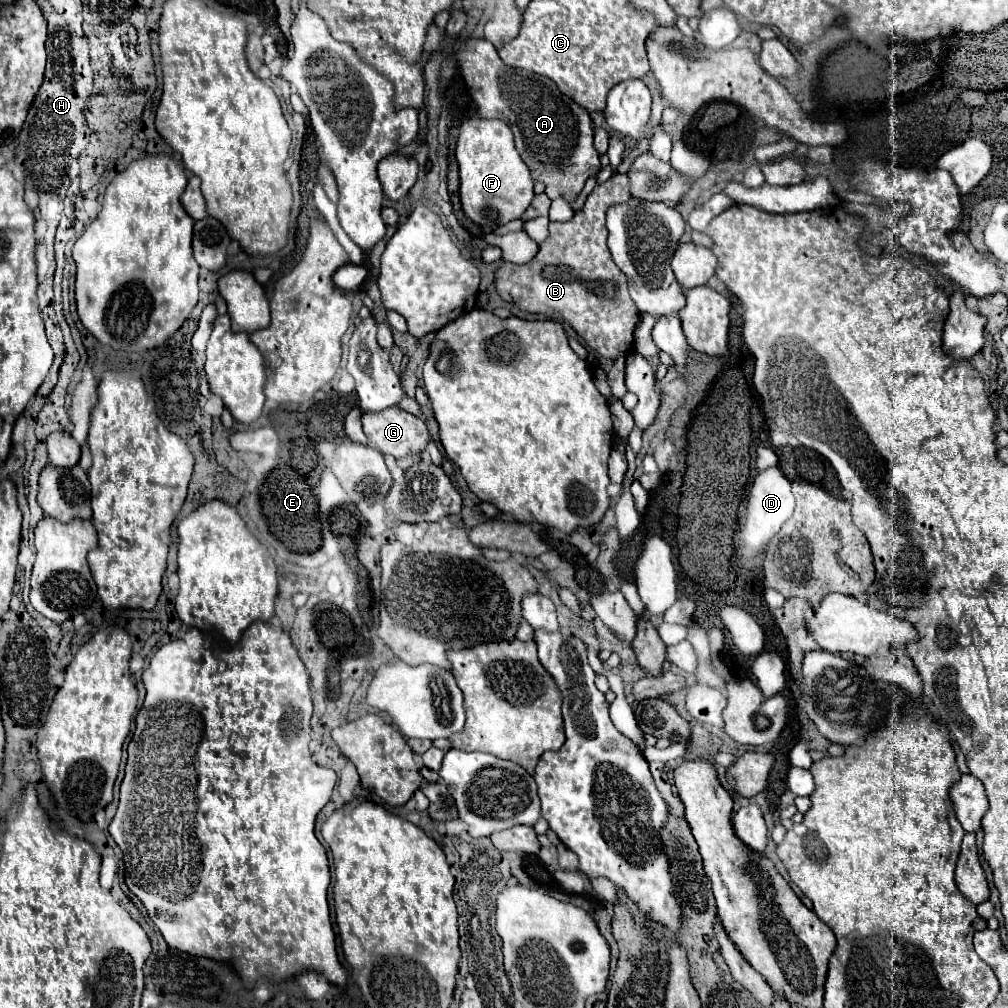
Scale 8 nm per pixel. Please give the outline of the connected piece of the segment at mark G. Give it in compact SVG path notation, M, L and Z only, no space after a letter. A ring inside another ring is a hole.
M398 405L384 411L362 413L362 425L368 445L394 455L396 459L424 451L430 439L426 423L402 411Z

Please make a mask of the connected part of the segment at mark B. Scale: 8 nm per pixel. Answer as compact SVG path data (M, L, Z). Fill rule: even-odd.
M612 175L606 183L594 187L582 211L566 223L550 223L550 235L540 245L538 255L526 265L504 261L494 273L494 287L502 301L516 305L520 311L546 315L566 321L582 341L600 353L614 359L620 351L630 353L634 327L640 321L640 311L628 293L628 279L612 261L606 245L606 209L614 203L624 203L630 197L628 175Z

